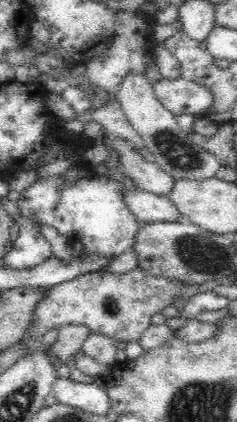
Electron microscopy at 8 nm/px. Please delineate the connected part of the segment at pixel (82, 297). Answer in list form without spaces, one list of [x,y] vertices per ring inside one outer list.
[[[141,269],[131,270],[124,274],[110,273],[103,270],[89,272],[89,274],[79,274],[71,280],[65,280],[61,284],[47,287],[45,294],[41,296],[41,300],[33,308],[33,318],[31,318],[25,334],[19,340],[18,344],[23,349],[23,356],[19,359],[35,354],[43,348],[42,340],[47,331],[58,329],[66,324],[84,324],[89,332],[108,336],[116,342],[120,340],[125,342],[137,341],[143,330],[151,324],[151,316],[157,314],[161,308],[171,306],[175,296],[180,296],[180,298],[184,298],[184,302],[187,302],[191,296],[201,292],[203,292],[201,284],[189,284],[186,287],[181,287],[181,285],[173,285],[169,281],[169,277],[149,275],[149,273],[143,273]]]

